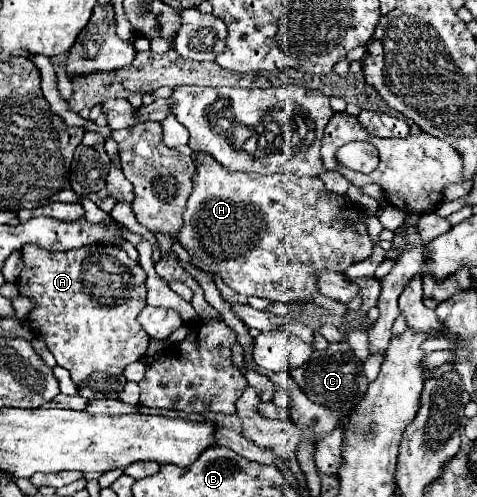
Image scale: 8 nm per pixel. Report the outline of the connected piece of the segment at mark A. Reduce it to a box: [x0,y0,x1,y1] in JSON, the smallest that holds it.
[18,244,150,388]

